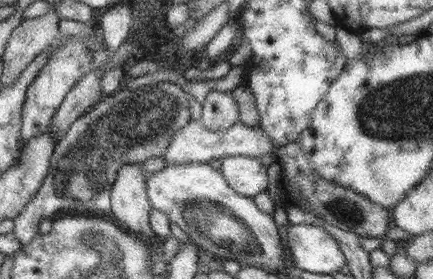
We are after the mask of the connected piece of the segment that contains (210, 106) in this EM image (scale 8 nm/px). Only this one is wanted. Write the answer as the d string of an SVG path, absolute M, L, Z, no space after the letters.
M211 90L202 105L200 121L212 132L228 130L239 120L238 103L231 93Z

